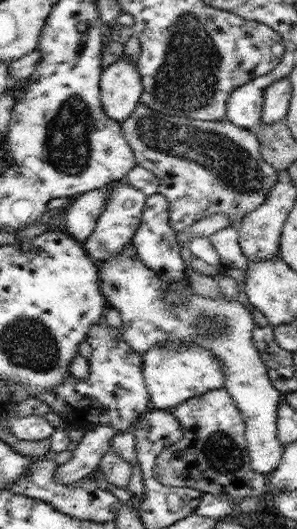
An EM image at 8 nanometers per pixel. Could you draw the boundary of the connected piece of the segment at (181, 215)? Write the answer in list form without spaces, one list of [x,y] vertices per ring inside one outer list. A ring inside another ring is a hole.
[[[141,101],[136,109],[121,123],[124,137],[132,148],[136,164],[157,177],[157,193],[167,198],[169,221],[174,232],[190,229],[196,221],[210,215],[225,213],[236,227],[242,217],[259,208],[274,185],[277,171],[260,154],[260,143],[254,130],[236,127],[230,120],[202,121],[165,114],[150,109]]]

